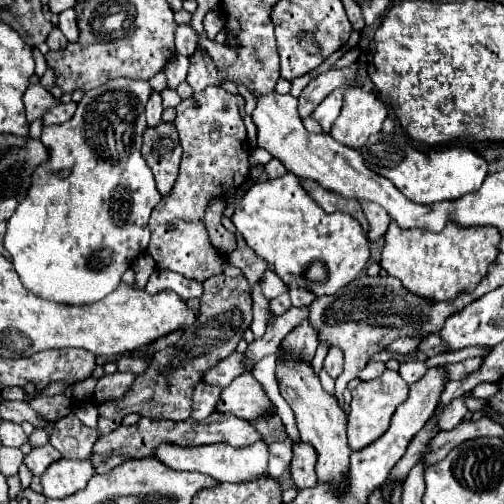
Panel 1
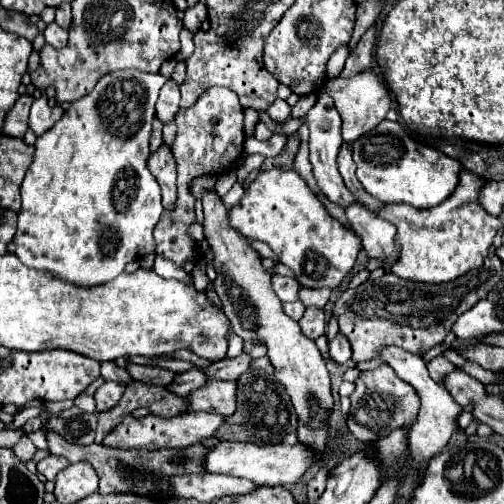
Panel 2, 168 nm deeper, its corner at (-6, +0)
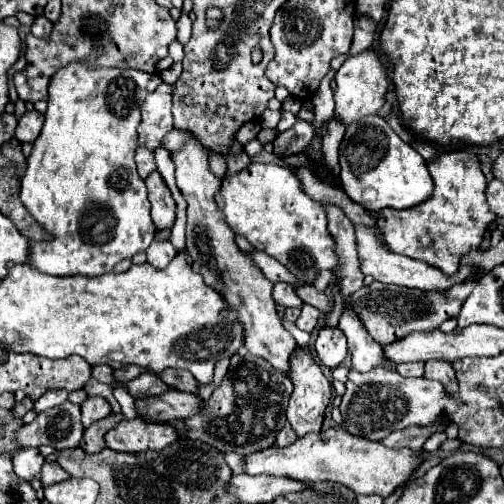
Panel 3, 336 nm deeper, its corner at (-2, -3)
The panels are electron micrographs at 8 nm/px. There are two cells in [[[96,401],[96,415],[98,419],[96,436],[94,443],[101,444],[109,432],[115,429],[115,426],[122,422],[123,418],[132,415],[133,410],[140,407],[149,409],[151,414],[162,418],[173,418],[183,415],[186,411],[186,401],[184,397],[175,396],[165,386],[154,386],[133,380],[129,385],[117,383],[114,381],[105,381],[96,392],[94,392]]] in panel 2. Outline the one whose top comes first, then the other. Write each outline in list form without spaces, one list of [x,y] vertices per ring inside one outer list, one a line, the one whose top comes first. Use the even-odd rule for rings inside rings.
[[[133,380],[126,385],[119,403],[107,412],[96,413],[98,423],[94,443],[101,444],[109,432],[122,422],[123,418],[132,415],[133,410],[145,407],[151,414],[162,418],[173,418],[186,411],[184,397],[175,396],[165,386],[154,386]]]
[[[105,381],[96,392],[94,399],[96,401],[96,413],[107,412],[114,408],[123,397],[126,385],[114,381]]]

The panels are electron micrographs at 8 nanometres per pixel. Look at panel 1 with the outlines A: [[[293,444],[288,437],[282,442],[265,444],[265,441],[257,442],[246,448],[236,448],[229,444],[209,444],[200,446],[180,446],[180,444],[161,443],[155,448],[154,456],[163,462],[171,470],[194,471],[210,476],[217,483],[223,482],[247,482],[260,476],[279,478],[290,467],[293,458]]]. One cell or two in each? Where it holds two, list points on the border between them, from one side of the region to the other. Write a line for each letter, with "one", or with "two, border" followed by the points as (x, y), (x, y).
A: two, border (268, 445), (267, 472), (269, 476)

